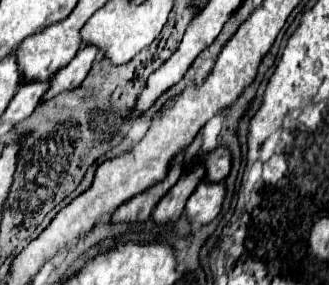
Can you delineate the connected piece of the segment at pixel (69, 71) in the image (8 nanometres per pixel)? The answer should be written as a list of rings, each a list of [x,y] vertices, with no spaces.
[[[86,44],[84,48],[80,48],[78,54],[74,56],[74,60],[72,60],[68,66],[64,66],[62,70],[58,70],[56,76],[50,78],[50,88],[48,88],[48,92],[44,94],[44,100],[54,98],[54,96],[58,96],[58,94],[64,92],[64,90],[78,88],[80,82],[82,82],[82,80],[86,78],[86,74],[90,72],[96,54],[98,54],[98,46],[94,46],[94,44]]]

